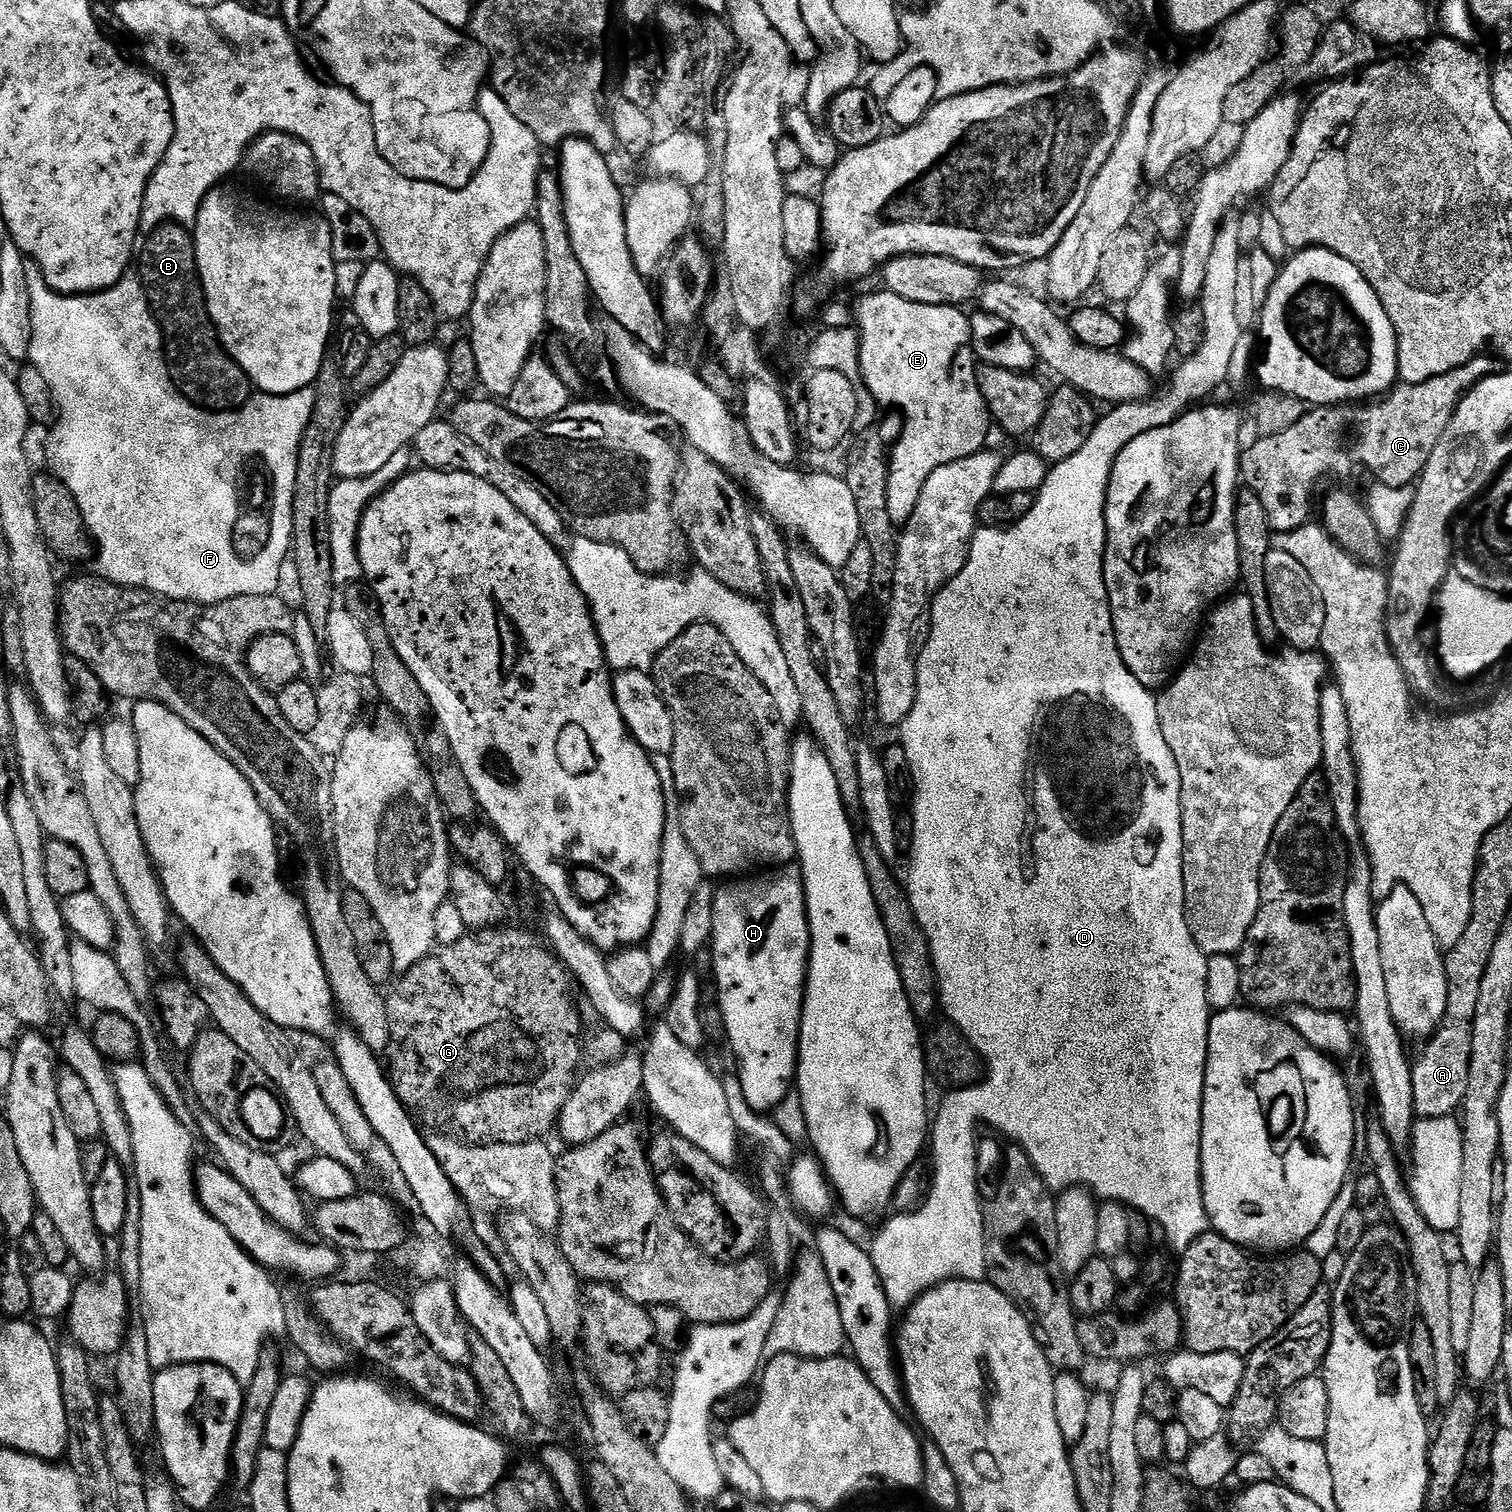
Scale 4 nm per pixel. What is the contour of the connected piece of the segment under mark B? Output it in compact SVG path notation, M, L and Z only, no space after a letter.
M169 222L147 233L146 239L144 249L142 244L138 252L138 279L144 285L148 305L164 335L164 359L168 361L172 385L181 396L205 412L231 414L243 408L253 395L254 385L225 352L208 316L200 271L196 269L193 233L187 227Z

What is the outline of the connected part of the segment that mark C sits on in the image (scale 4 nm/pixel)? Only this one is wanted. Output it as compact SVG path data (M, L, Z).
M1476 356L1470 362L1442 374L1438 378L1430 378L1421 384L1405 384L1393 387L1383 398L1371 402L1353 402L1335 406L1316 406L1305 411L1304 416L1290 430L1282 430L1282 434L1274 434L1270 438L1262 438L1262 442L1254 442L1254 446L1243 449L1240 453L1240 474L1247 491L1258 494L1262 507L1266 509L1266 522L1270 522L1273 533L1293 532L1309 523L1312 516L1312 495L1316 487L1327 476L1348 476L1352 468L1361 464L1376 475L1375 479L1390 487L1412 486L1424 473L1426 462L1430 462L1430 454L1434 454L1434 446L1442 442L1442 434L1450 426L1456 408L1487 376L1499 376L1505 371L1505 361L1495 356Z

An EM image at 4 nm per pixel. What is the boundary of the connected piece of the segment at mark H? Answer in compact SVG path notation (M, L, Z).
M793 862L775 870L765 871L755 878L744 878L739 882L728 882L725 888L716 888L714 902L714 930L710 941L712 953L712 976L716 980L715 995L728 1031L727 1043L732 1043L732 1052L738 1058L737 1075L741 1082L746 1102L758 1113L769 1113L781 1104L782 1098L788 1096L796 1075L796 1057L800 1054L800 1019L804 1013L804 989L808 982L808 953L812 947L812 935L808 929L808 903L804 897L804 873L799 863Z

